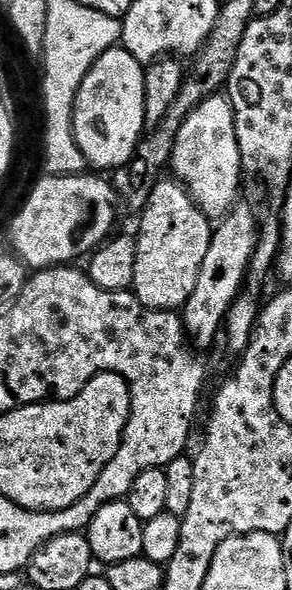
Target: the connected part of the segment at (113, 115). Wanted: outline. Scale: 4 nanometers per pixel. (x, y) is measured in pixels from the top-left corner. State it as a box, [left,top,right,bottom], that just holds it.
[73,48,146,172]

